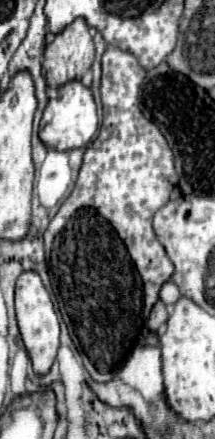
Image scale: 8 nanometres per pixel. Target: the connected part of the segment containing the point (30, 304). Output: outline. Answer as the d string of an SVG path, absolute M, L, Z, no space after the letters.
M24 271L16 281L16 319L18 319L22 341L34 363L34 371L40 375L48 373L56 359L56 351L58 351L60 321L54 311L54 303L36 271Z

